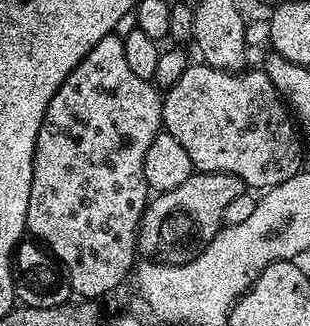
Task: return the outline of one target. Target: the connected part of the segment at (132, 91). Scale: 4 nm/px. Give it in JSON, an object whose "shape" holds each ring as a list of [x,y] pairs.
{"shape":[[[113,32],[102,36],[90,52],[62,80],[54,100],[42,116],[34,148],[34,172],[30,184],[27,233],[50,251],[69,274],[67,285],[84,300],[103,300],[111,290],[129,281],[138,261],[138,235],[144,209],[150,201],[146,184],[146,151],[154,136],[162,133],[162,94],[152,82],[134,76],[126,60],[124,39]]]}

